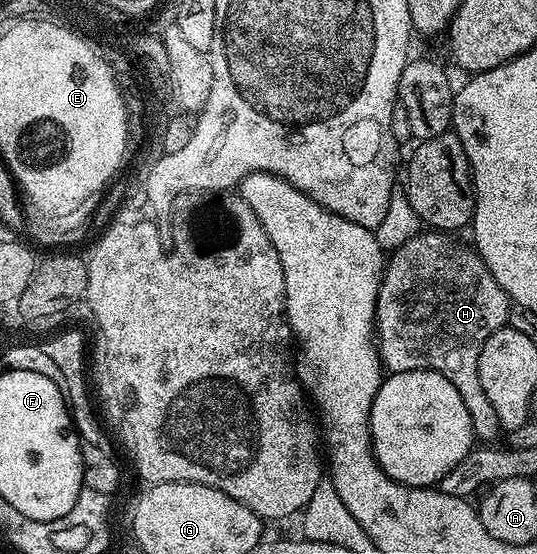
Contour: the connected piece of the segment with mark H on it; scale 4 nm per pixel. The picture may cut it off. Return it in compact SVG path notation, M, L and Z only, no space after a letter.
M423 230L418 235L411 238L408 242L404 242L399 248L393 249L389 253L388 259L385 261L382 269L382 280L378 284L378 297L374 303L374 330L376 333L376 343L378 345L378 357L382 360L383 369L387 373L391 372L407 372L408 370L432 370L436 374L444 374L444 378L448 378L448 382L452 382L452 386L456 386L456 391L460 394L460 398L464 398L464 406L468 406L468 414L472 418L472 426L474 427L474 435L479 441L494 442L500 429L498 427L498 419L496 412L492 410L492 404L488 402L488 398L484 398L484 388L480 386L480 374L478 373L478 359L480 358L480 350L484 346L484 342L495 330L503 327L507 323L506 315L512 309L512 301L507 296L506 291L496 282L496 278L492 278L492 274L488 270L488 266L478 255L473 247L465 248L462 244L457 244L454 238L447 233L437 230Z

